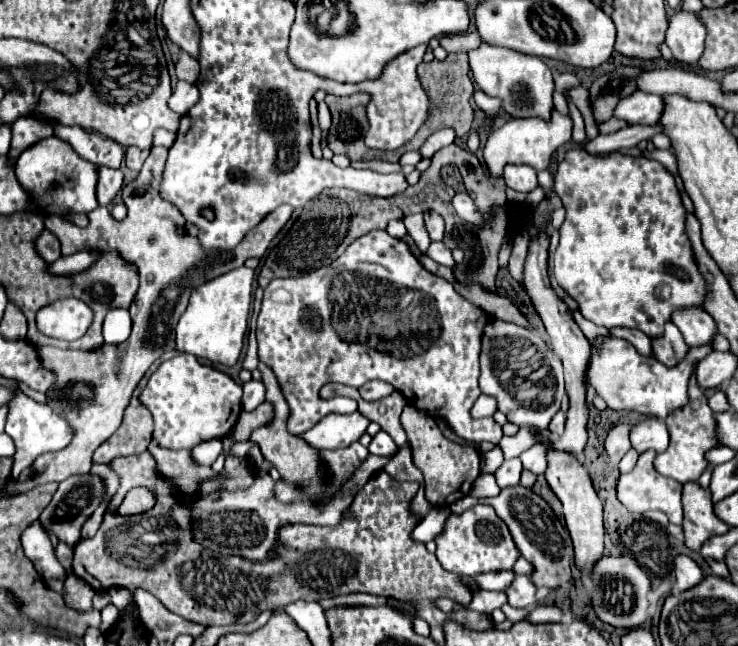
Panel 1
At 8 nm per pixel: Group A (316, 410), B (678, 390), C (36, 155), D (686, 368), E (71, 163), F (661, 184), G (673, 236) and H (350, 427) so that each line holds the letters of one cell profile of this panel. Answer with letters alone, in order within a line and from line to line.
A
B D
C E
F G
H

